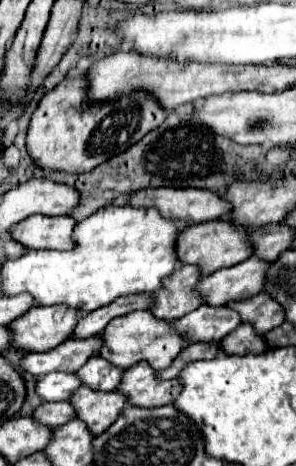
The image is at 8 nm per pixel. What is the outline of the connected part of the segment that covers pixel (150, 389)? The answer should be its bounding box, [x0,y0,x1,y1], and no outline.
[118,361,182,407]

